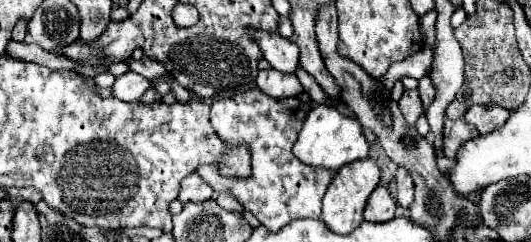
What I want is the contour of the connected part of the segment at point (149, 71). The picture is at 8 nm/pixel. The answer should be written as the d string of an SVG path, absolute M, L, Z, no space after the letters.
M143 57L143 59L139 59L139 75L143 75L149 81L153 81L153 79L157 79L161 75L167 75L167 69L159 61Z

